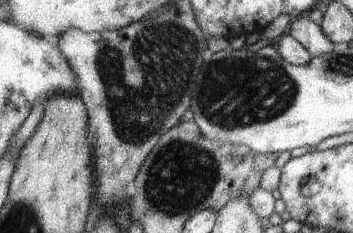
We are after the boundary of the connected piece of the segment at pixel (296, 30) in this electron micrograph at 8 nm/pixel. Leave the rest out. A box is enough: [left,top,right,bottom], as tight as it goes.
[286,17,335,57]

